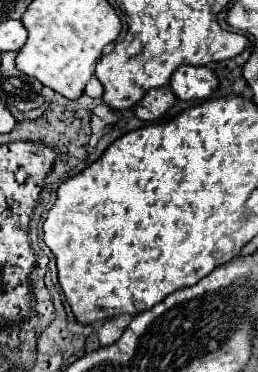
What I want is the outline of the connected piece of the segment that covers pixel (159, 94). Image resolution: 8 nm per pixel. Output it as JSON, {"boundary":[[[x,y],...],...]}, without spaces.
{"boundary":[[[162,86],[162,88],[156,88],[156,90],[148,90],[144,94],[144,98],[136,104],[134,114],[140,120],[156,122],[156,120],[160,120],[172,108],[174,102],[176,102],[176,96],[172,94],[170,86]]]}

